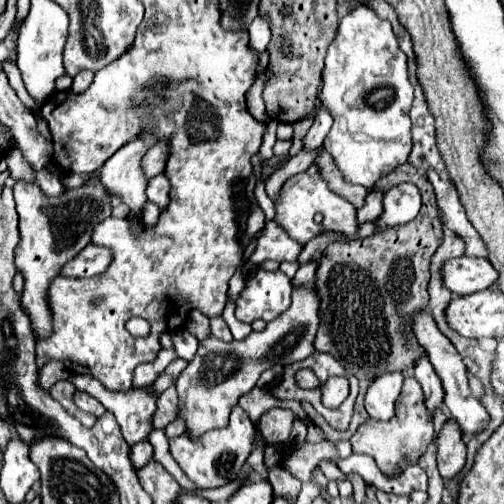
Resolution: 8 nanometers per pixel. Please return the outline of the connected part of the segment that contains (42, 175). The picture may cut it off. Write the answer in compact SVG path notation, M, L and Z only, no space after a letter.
M41 170L41 172L37 172L35 174L35 182L41 186L41 190L47 194L47 196L61 196L61 194L65 194L65 186L61 184L61 180L57 178L57 176L53 176L53 174L49 174L47 170Z

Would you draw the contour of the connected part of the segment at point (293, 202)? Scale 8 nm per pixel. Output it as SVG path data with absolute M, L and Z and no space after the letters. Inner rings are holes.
M315 164L309 166L309 170L295 174L281 186L279 196L275 198L275 208L277 208L275 220L287 222L289 224L289 226L285 226L287 232L301 244L311 240L315 236L315 232L321 232L321 230L337 230L337 232L343 232L345 236L355 236L355 232L357 232L357 218L355 218L353 204L349 204L343 196L335 194L327 186L327 182L321 178L321 172ZM315 214L323 214L323 226L315 224L315 220L313 220Z

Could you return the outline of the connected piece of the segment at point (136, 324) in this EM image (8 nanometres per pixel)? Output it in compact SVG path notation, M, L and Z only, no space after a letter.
M132 317L126 323L126 329L133 336L148 336L150 332L149 323L141 317Z

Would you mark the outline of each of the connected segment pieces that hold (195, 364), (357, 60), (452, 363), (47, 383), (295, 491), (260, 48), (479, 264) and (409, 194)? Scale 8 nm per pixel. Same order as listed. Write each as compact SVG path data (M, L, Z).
M293 286L291 304L285 312L281 312L275 320L267 322L265 330L251 332L245 340L237 342L221 342L215 336L209 336L199 342L199 350L189 366L181 372L175 382L179 396L177 418L185 420L187 436L197 440L201 434L223 428L229 422L229 414L237 400L247 394L255 384L263 370L279 364L291 364L297 360L305 360L315 352L313 340L319 328L319 294L313 286Z
M359 4L347 16L341 18L335 40L331 42L325 58L323 88L321 88L323 108L333 114L333 126L325 138L325 150L333 156L335 164L341 168L349 182L373 188L375 182L405 164L411 152L411 120L409 108L413 102L413 86L407 78L407 58L401 52L397 38L393 36L391 24L381 20L371 8Z
M427 312L415 314L411 324L413 324L413 332L415 332L419 344L427 350L427 358L431 360L431 364L435 366L435 372L439 374L439 378L443 382L443 388L445 388L445 408L449 410L451 418L457 420L457 424L459 424L459 428L461 428L465 438L477 436L489 424L489 414L479 404L479 400L471 396L471 390L467 386L467 376L465 376L465 364L463 364L459 352L453 348L451 340L443 336L443 332L437 328L437 324L433 322L433 318Z
M49 362L39 370L39 384L43 390L49 390L57 380L67 380L69 372L61 362Z
M277 464L269 470L269 482L273 486L275 496L297 500L297 496L301 492L301 480L295 478L283 464Z
M257 14L257 18L249 26L249 38L251 38L251 48L263 54L267 50L267 44L271 42L271 22Z
M453 258L443 266L443 280L453 294L475 294L493 286L499 272L487 258Z
M403 182L389 188L383 198L383 212L379 216L377 230L413 220L419 212L419 206L421 206L421 194L415 184Z

